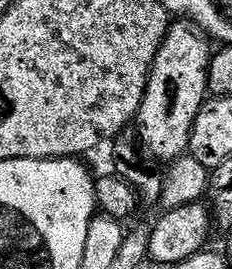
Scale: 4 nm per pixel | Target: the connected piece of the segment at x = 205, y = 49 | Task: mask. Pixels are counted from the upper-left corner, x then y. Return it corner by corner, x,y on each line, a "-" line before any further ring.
179,18
169,24
168,33
152,64
148,87
134,122
139,139
155,160
164,160
165,163
177,160
191,146
196,116
208,93
208,71
214,56
210,44
211,40
204,36
196,21

